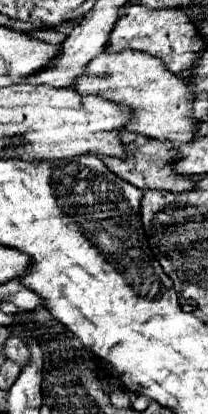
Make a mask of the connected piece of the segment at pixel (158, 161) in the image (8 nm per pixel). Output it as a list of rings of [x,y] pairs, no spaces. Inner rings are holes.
[[[122,132],[120,138],[124,140],[124,158],[114,158],[114,156],[98,156],[108,170],[112,170],[118,178],[134,184],[140,190],[170,190],[170,192],[184,192],[192,188],[190,178],[182,176],[182,174],[174,174],[174,170],[170,170],[170,160],[178,158],[178,154],[174,154],[172,142],[160,142],[160,140],[150,140],[146,136],[140,134],[130,134],[130,132]]]

